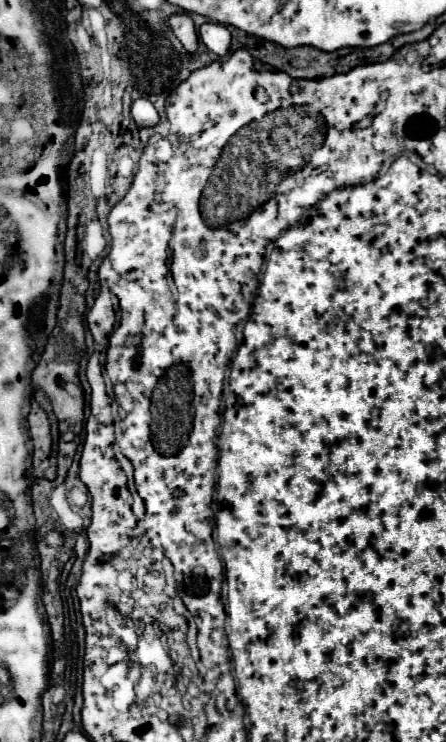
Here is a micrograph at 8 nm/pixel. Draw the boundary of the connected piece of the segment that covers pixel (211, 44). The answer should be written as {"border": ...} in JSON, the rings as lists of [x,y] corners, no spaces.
{"border":[[[207,22],[203,24],[203,44],[217,56],[225,56],[231,46],[231,34],[223,24]]]}

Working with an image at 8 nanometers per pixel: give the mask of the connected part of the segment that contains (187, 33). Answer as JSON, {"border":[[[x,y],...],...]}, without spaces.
{"border":[[[173,14],[169,18],[169,26],[171,30],[175,32],[175,36],[179,38],[179,42],[183,44],[183,48],[187,52],[197,52],[199,48],[199,38],[197,38],[197,30],[195,30],[195,24],[191,20],[191,16],[187,14]]]}

